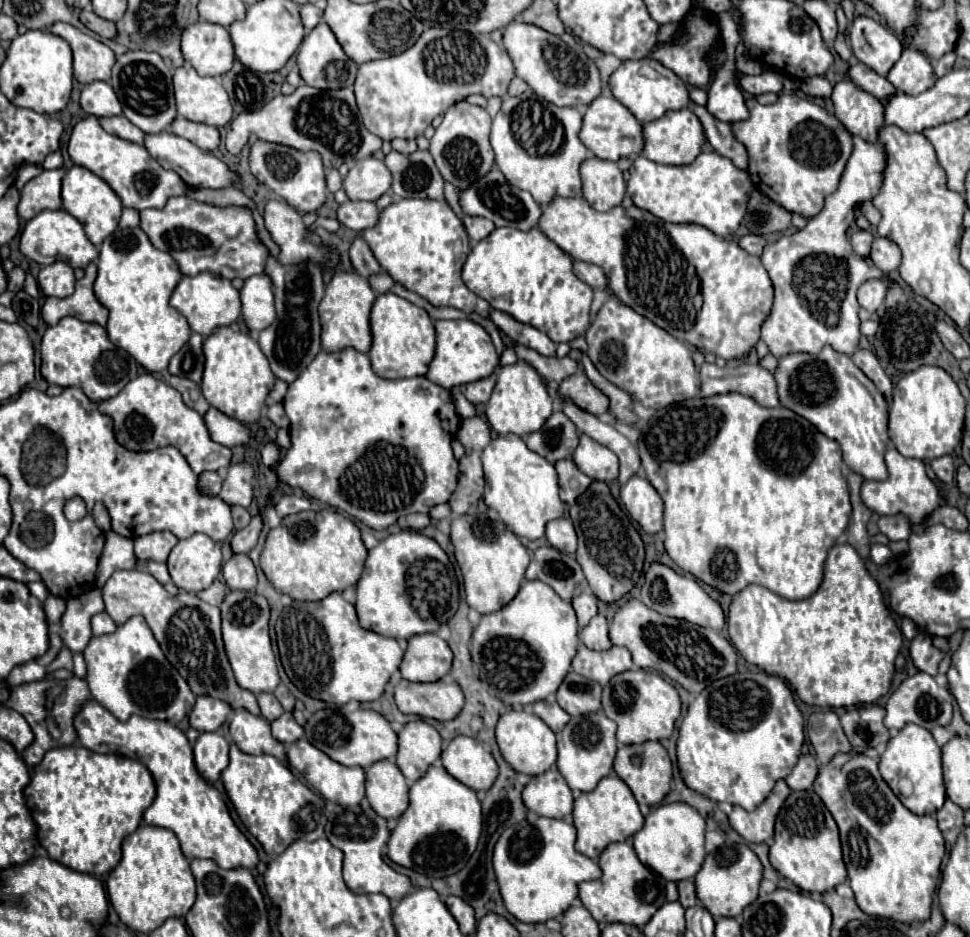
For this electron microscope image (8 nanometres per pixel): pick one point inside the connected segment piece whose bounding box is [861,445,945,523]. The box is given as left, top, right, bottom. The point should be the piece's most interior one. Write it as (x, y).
(908, 490)

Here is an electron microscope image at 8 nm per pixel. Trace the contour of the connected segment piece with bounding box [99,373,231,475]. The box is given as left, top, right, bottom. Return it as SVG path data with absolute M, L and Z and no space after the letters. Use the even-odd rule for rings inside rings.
M151 373L135 377L117 397L101 401L99 411L113 417L115 437L125 449L151 451L157 447L173 445L181 451L181 455L197 475L203 471L219 471L221 467L227 467L231 463L231 449L215 443L209 437L203 417L183 403L181 393L177 393L165 381L155 379Z

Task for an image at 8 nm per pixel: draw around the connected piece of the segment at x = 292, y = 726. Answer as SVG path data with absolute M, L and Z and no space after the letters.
M283 713L279 719L275 719L271 723L271 731L273 737L285 745L291 745L303 737L303 727L293 719L293 713Z

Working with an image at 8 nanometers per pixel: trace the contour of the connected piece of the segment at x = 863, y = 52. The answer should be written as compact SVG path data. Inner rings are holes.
M857 17L851 23L849 41L853 55L881 77L887 77L903 51L901 39L871 17Z

